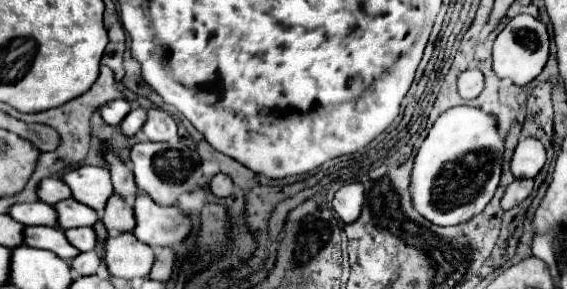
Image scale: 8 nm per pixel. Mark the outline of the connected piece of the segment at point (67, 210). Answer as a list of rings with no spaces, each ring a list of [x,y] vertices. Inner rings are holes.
[[[65,199],[53,205],[57,211],[57,225],[59,229],[73,229],[73,227],[91,227],[97,221],[97,213],[87,205],[77,203],[75,199]]]

